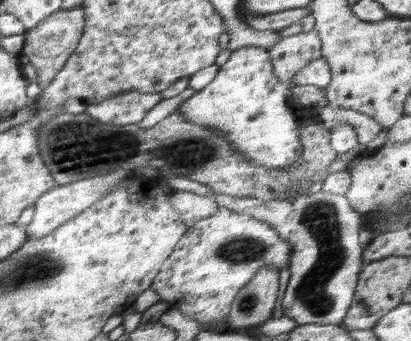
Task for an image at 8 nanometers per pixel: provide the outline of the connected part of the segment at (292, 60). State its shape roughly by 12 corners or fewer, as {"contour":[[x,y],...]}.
{"contour":[[313,28],[284,37],[268,51],[277,77],[291,89],[293,77],[321,59]]}

